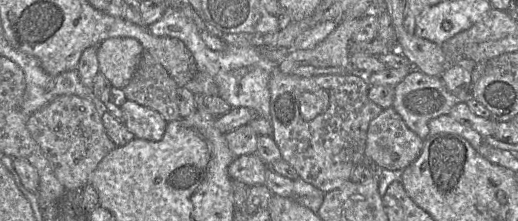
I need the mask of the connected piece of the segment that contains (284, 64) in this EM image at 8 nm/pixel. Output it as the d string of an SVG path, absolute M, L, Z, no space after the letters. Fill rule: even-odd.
M361 18L342 19L336 29L311 49L291 50L278 63L278 69L288 75L347 75L361 74L350 62L350 45L359 29Z

